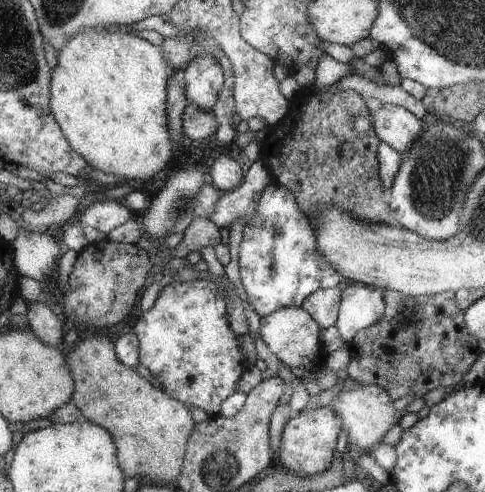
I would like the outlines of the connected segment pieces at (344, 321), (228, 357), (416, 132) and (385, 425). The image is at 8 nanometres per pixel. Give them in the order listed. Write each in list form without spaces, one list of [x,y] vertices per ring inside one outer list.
[[[348,281],[342,290],[342,304],[336,327],[345,346],[358,338],[359,332],[379,324],[387,310],[385,291]]]
[[[200,279],[191,282],[173,281],[161,289],[156,303],[139,317],[133,329],[141,344],[140,364],[157,376],[156,383],[163,386],[170,398],[187,404],[187,407],[202,409],[212,418],[219,415],[221,404],[239,388],[237,382],[247,369],[239,338],[233,332],[228,318],[226,300],[213,282]]]
[[[373,98],[365,100],[371,118],[375,120],[376,133],[379,139],[391,144],[402,155],[407,154],[415,140],[425,132],[425,122],[409,110],[390,103],[379,103]]]
[[[348,378],[340,393],[332,400],[330,406],[341,416],[343,430],[347,434],[349,448],[354,452],[367,452],[373,446],[379,447],[387,432],[399,423],[401,412],[395,410],[393,398],[381,386],[360,384]]]

